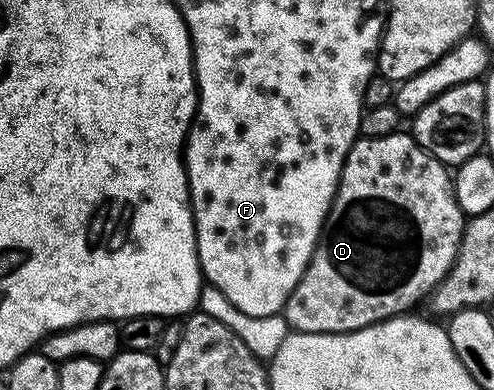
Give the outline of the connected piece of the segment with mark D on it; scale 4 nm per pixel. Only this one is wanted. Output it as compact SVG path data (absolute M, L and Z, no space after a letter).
M398 130L385 136L361 136L349 150L342 167L340 180L337 184L337 193L332 200L329 213L321 228L321 235L315 245L313 256L305 268L298 284L286 301L283 317L295 332L354 332L377 324L380 320L388 320L390 316L399 316L408 313L417 303L424 301L427 294L432 293L438 283L449 274L449 269L457 260L457 251L461 245L461 235L465 232L467 217L462 212L459 202L453 193L453 177L450 169L439 158L423 150L408 131Z

